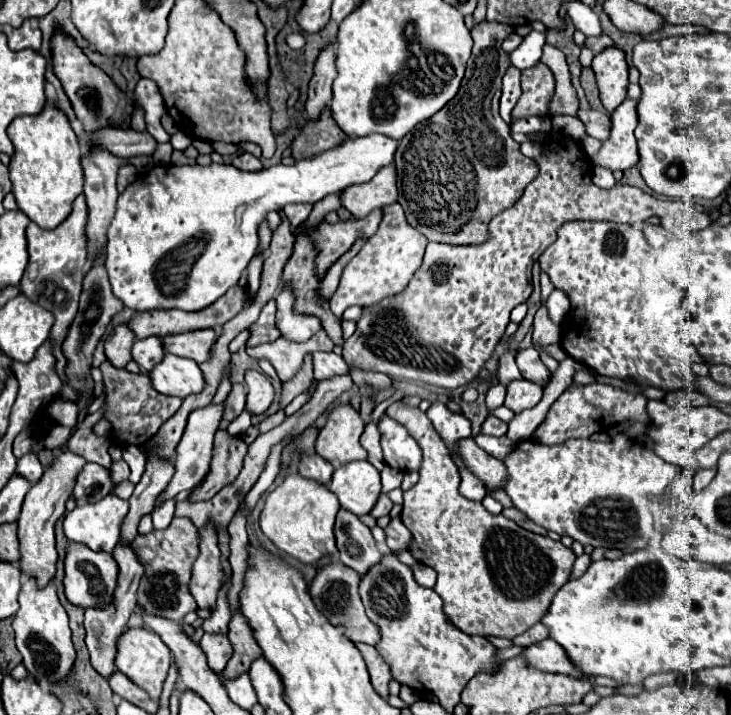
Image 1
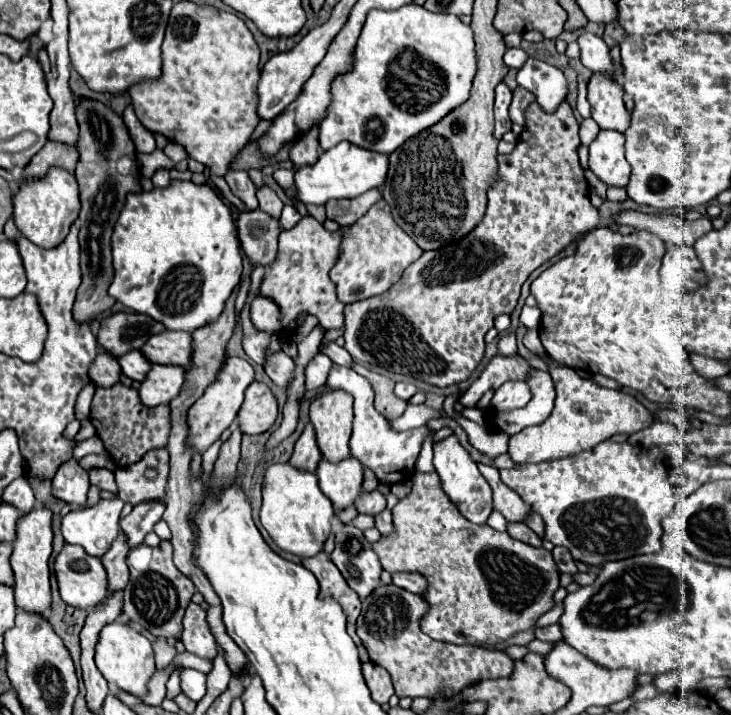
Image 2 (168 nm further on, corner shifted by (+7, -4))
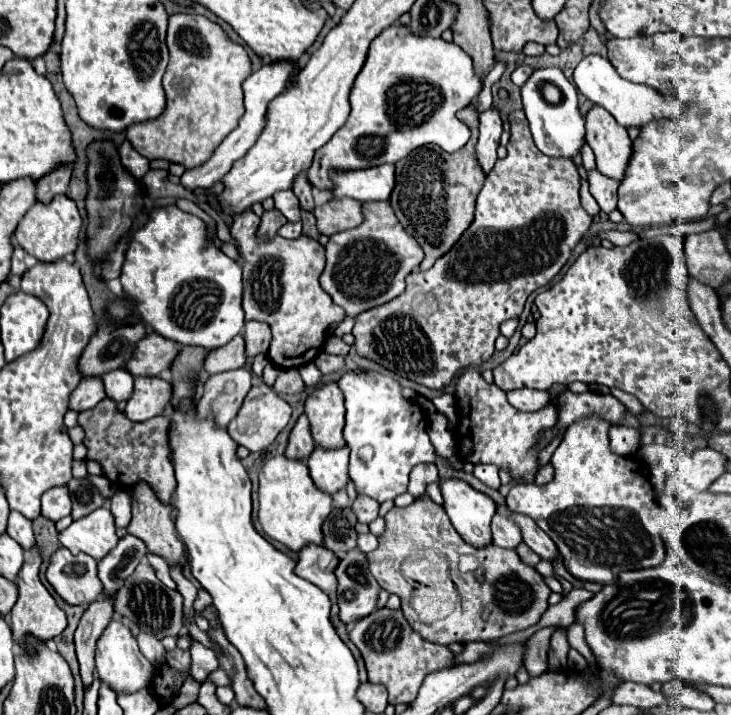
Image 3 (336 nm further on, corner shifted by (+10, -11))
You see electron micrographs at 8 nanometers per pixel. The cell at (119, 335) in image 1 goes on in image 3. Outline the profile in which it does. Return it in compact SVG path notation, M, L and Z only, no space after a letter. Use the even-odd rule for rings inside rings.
M85 376L79 386L73 390L69 398L69 408L83 412L93 408L93 404L99 404L105 398L105 384L99 376Z

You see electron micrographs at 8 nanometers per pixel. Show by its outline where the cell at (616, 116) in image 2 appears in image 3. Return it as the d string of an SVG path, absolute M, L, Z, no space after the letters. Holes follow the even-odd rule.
M591 106L585 116L587 142L595 152L597 168L615 180L623 178L631 158L631 138L627 130L601 106Z

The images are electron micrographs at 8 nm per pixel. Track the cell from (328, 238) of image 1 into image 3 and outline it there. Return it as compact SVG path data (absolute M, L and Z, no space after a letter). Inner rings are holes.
M243 210L233 216L231 236L243 258L243 310L245 320L261 320L271 324L273 342L269 358L275 366L299 368L311 362L325 344L325 332L331 324L345 318L345 310L337 306L321 288L319 278L325 268L325 248L305 234L295 240L276 235L271 242L255 238L259 216L253 210Z

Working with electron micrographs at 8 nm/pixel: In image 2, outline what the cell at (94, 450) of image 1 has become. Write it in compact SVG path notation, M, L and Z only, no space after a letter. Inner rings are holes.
M90 469L90 483L100 487L100 489L106 489L106 491L112 491L114 495L118 495L114 473L108 471L108 469Z

